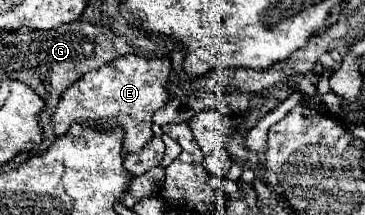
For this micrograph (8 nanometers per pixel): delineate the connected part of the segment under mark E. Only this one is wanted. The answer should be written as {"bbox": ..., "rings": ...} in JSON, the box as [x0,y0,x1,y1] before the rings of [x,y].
{"bbox":[51,56,171,156],"rings":[[[123,56],[105,64],[99,70],[87,72],[83,78],[73,82],[61,96],[53,116],[51,126],[57,136],[63,136],[71,124],[81,122],[89,126],[107,126],[107,128],[123,128],[123,156],[139,152],[153,138],[151,118],[153,112],[167,104],[167,78],[171,72],[169,58],[139,58],[139,56]]]}

